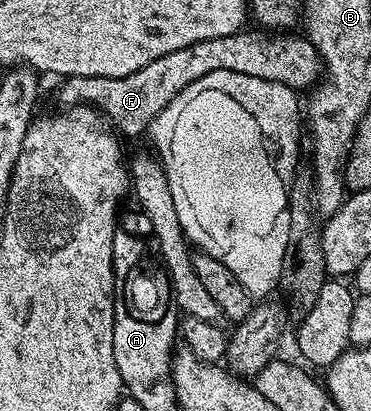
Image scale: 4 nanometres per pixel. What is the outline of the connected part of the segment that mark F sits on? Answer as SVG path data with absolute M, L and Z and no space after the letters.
M263 31L247 32L221 35L217 39L207 39L189 47L181 47L181 51L173 51L169 55L161 55L161 59L153 59L153 63L133 71L133 75L69 77L62 82L63 93L71 100L68 102L82 103L98 109L126 138L125 136L135 137L141 132L144 134L156 115L174 97L185 91L185 87L197 83L197 79L213 71L237 71L237 75L253 75L257 79L276 81L296 91L310 90L320 80L324 72L323 60L319 58L312 41L302 36L294 37L296 34L291 31L283 31L278 35L268 35Z

